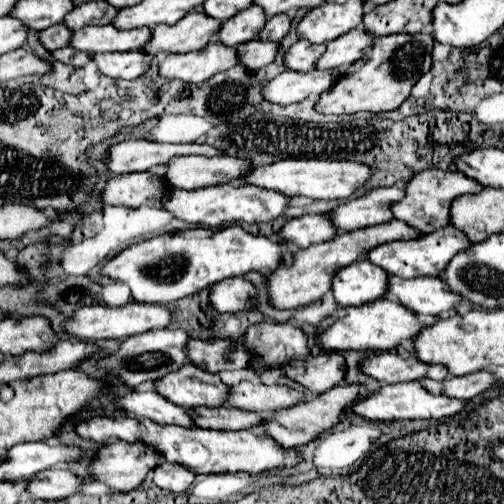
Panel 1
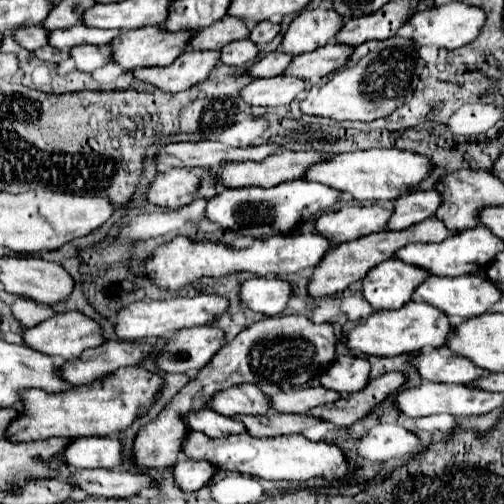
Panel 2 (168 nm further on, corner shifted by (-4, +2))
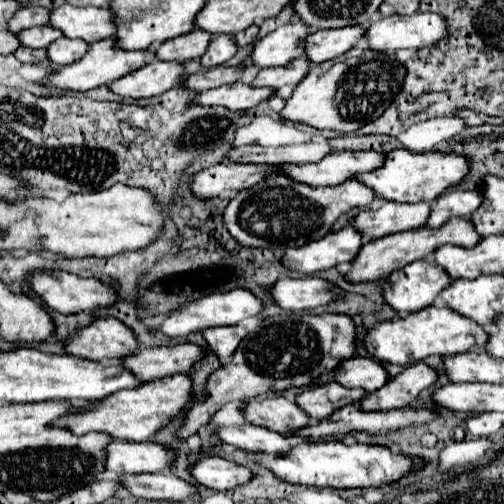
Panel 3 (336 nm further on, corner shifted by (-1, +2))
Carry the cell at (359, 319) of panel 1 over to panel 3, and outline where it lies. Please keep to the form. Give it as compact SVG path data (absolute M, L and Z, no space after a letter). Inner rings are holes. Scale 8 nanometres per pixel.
M427 306L427 308L411 312L407 316L399 316L395 320L385 320L385 322L375 324L373 328L367 330L363 344L365 344L365 350L373 358L377 358L381 362L407 366L407 364L419 362L431 354L447 356L447 354L455 354L455 350L465 352L471 344L483 346L485 330L481 326L477 326L475 322L451 312L445 306Z

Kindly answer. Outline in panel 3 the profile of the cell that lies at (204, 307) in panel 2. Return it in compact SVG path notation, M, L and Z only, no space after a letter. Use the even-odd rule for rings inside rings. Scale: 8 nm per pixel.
M229 290L229 292L221 292L221 294L207 294L199 300L191 300L183 306L179 306L177 310L173 310L171 314L167 314L161 322L161 326L155 326L155 332L161 332L165 336L187 336L191 332L201 332L205 328L215 328L215 326L231 326L241 322L243 318L255 316L261 310L261 300L255 298L251 292L247 290Z

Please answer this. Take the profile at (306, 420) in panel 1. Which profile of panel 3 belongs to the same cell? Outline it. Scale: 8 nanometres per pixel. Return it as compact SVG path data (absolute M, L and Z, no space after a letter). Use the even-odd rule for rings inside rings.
M415 362L407 366L401 374L391 376L389 382L379 390L365 394L357 406L367 412L389 412L389 410L405 408L411 406L417 394L435 380L437 380L435 370L431 370L423 362Z

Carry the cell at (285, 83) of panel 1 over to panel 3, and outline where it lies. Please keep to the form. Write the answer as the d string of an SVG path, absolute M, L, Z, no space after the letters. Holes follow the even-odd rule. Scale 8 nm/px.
M235 82L227 86L219 86L213 90L203 90L197 94L197 102L205 106L225 106L231 110L249 110L265 100L275 96L275 90L271 88L255 88L251 84Z

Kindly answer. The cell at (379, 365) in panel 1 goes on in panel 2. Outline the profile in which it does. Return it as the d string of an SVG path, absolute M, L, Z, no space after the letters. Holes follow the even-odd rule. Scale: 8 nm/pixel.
M446 346L432 352L433 350L433 348L423 348L423 353L430 354L420 354L420 356L412 358L412 364L420 370L420 376L424 380L468 384L468 382L474 382L474 380L490 374L488 370L474 366L474 362L470 362L468 358L452 354Z

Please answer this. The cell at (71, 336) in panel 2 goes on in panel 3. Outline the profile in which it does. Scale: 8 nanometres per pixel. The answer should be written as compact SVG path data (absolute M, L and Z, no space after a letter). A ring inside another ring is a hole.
M113 316L95 318L91 324L77 328L63 342L67 354L87 360L115 360L139 350L133 332Z

